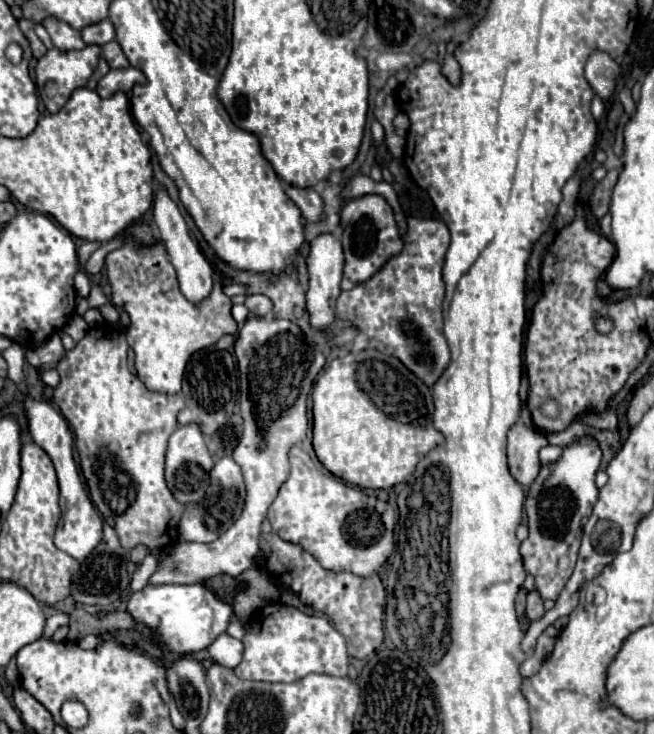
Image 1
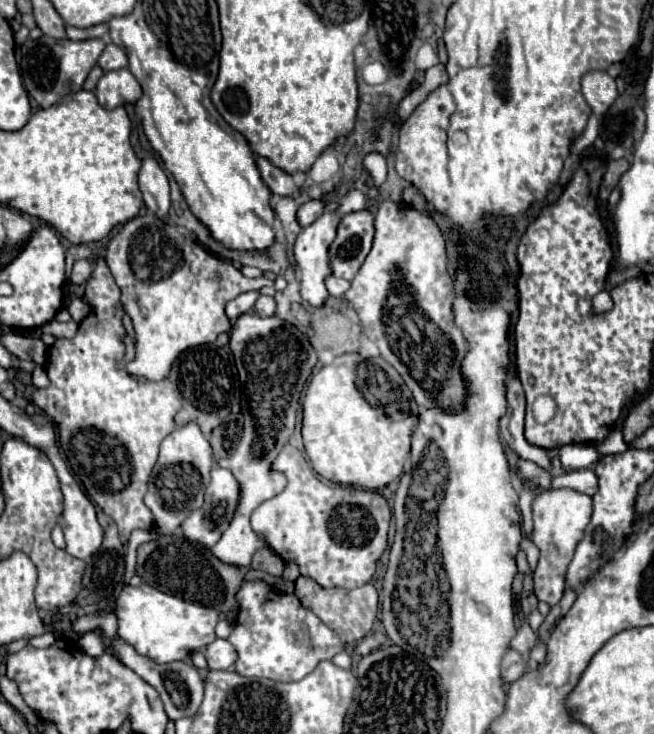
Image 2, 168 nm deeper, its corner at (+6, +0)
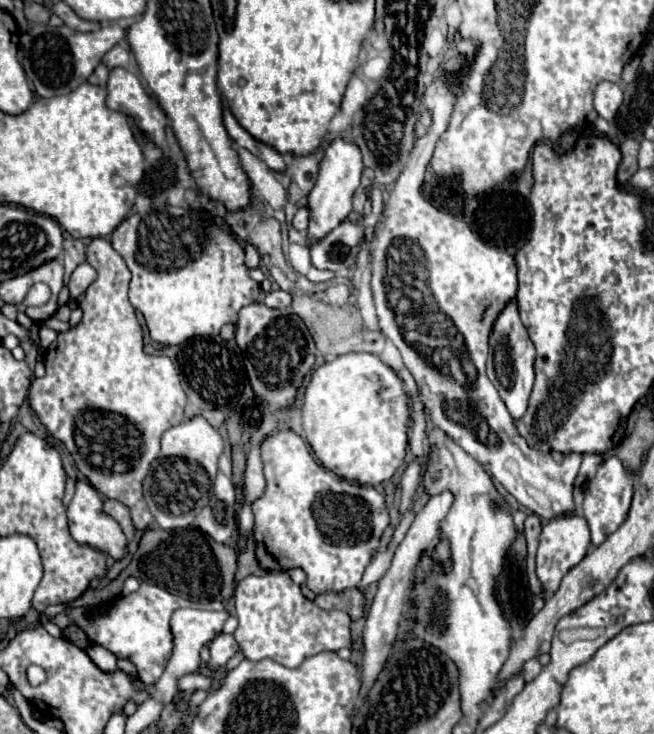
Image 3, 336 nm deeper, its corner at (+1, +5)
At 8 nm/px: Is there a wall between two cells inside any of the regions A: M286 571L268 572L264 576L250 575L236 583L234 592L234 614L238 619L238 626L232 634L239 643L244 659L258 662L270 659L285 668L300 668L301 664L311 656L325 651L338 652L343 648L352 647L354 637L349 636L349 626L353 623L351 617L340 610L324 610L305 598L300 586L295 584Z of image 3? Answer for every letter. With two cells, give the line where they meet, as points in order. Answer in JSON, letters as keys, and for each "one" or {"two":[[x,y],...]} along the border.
{"A":"one"}

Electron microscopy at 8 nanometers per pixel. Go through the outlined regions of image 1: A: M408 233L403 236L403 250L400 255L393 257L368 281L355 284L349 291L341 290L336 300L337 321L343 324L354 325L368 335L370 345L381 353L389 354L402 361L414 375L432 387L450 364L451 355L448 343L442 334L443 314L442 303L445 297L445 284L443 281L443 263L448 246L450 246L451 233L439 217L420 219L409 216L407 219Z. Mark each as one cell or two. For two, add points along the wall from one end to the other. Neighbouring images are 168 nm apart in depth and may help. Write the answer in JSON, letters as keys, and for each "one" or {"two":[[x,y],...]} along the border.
{"A":"one"}

